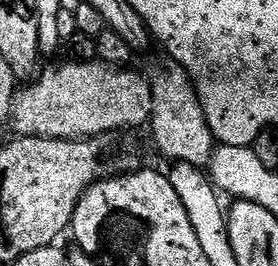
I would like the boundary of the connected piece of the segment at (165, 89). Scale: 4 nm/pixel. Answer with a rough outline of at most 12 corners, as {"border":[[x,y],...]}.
{"border":[[150,77],[149,129],[167,162],[207,166],[217,141],[195,83]]}

